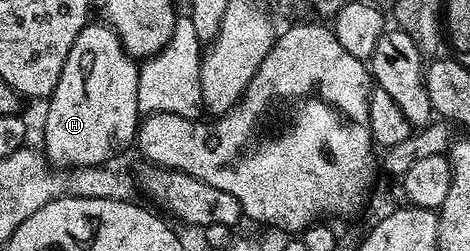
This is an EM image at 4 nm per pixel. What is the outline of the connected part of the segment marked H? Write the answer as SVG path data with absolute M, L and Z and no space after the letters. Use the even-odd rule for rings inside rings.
M101 21L85 24L75 37L75 45L71 45L71 53L67 53L67 61L63 61L59 85L55 85L47 106L43 154L58 169L100 167L113 161L109 159L115 158L120 151L134 146L139 126L139 63L125 52L125 46L112 27Z

